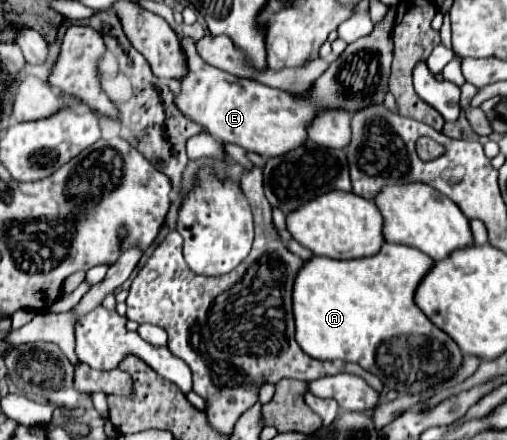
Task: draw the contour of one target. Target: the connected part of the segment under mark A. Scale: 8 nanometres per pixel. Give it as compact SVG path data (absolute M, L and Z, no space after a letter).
M384 243L376 255L364 259L338 261L314 255L304 261L292 289L296 341L300 349L322 361L354 361L380 377L386 387L402 393L420 393L432 385L448 381L462 365L462 353L458 345L452 343L444 331L434 327L434 323L430 323L430 319L426 319L414 303L414 291L422 277L430 271L432 263L434 261L422 251L398 243Z

